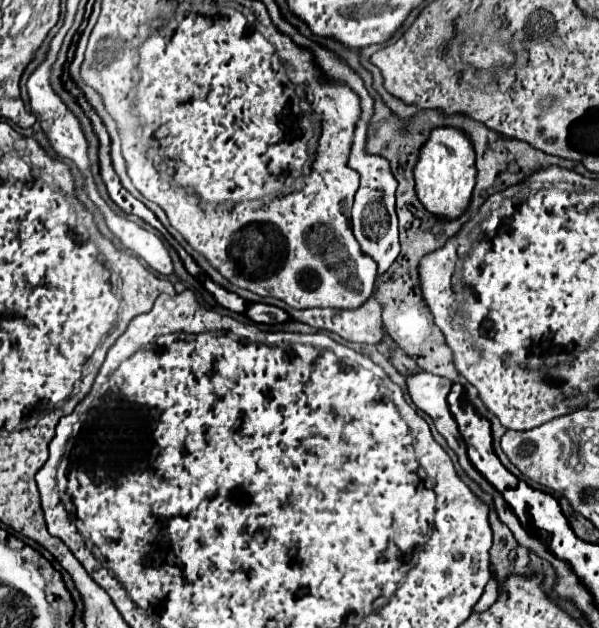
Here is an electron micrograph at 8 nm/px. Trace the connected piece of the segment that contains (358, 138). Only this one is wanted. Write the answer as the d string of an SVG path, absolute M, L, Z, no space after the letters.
M356 84L356 94L360 98L360 120L356 122L356 130L354 130L354 140L352 140L352 148L350 148L350 156L348 156L348 166L352 170L356 170L360 174L360 188L354 196L354 206L352 206L352 232L354 238L360 244L360 250L374 258L376 266L378 266L378 276L382 276L392 262L396 260L398 252L400 252L400 244L398 244L398 218L396 218L396 210L394 210L394 192L396 192L396 180L394 176L390 176L390 166L386 164L386 160L382 160L380 156L370 156L364 152L366 146L366 128L368 128L368 120L372 116L372 98L368 94L368 90L364 88L364 84Z

